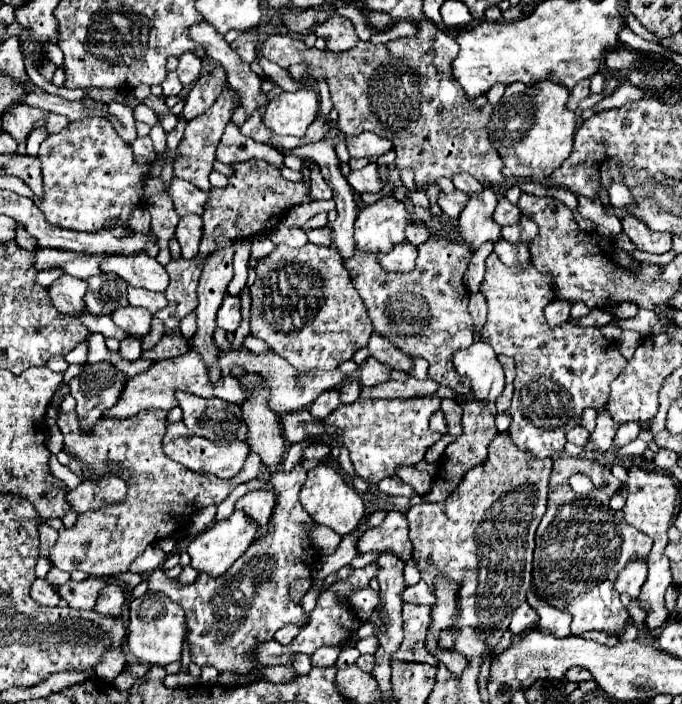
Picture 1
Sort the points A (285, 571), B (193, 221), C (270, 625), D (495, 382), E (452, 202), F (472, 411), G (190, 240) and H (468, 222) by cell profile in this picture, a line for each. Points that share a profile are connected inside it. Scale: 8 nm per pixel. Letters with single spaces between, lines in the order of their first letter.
A C
B G
D
E
F
H

